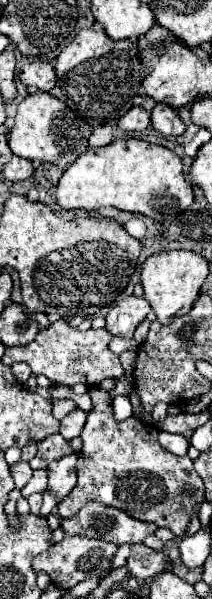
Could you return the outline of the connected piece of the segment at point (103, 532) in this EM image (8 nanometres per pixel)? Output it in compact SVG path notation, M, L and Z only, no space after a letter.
M90 501L74 517L60 519L60 527L66 535L84 535L90 539L104 539L116 545L142 543L156 531L154 523L142 523L128 517L120 509Z

